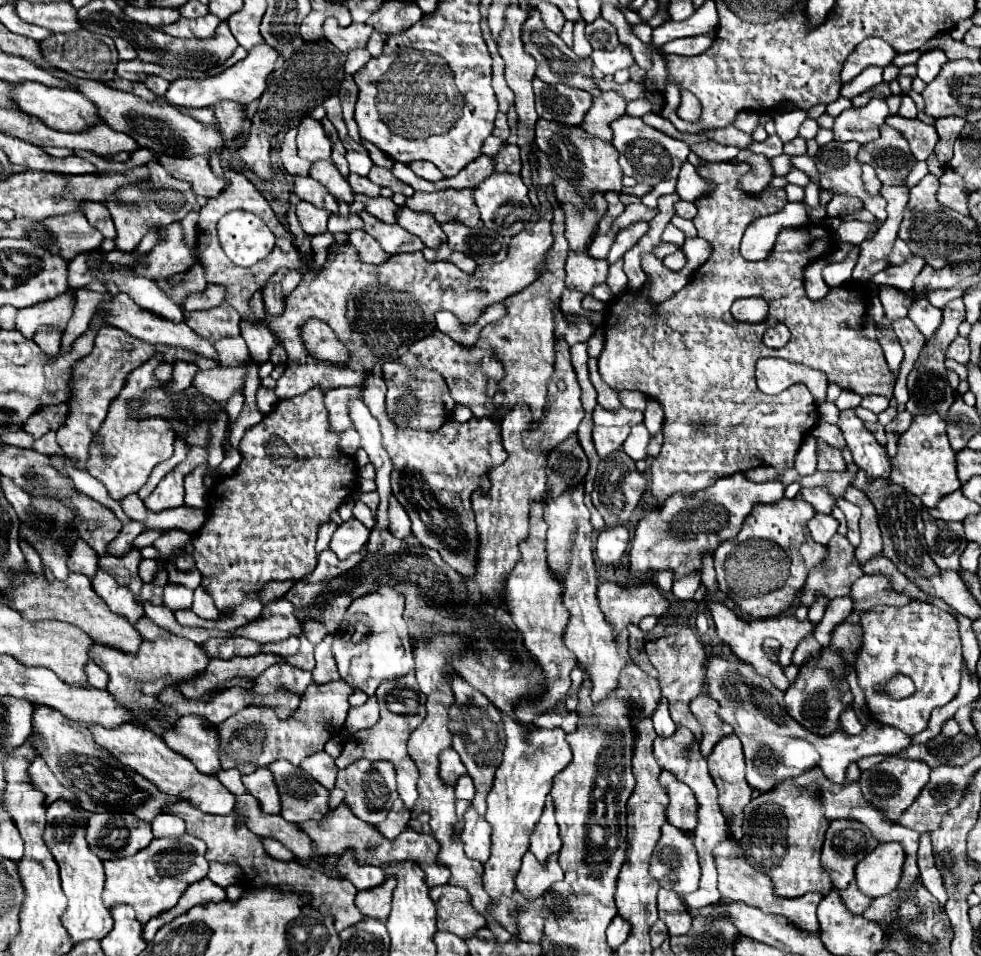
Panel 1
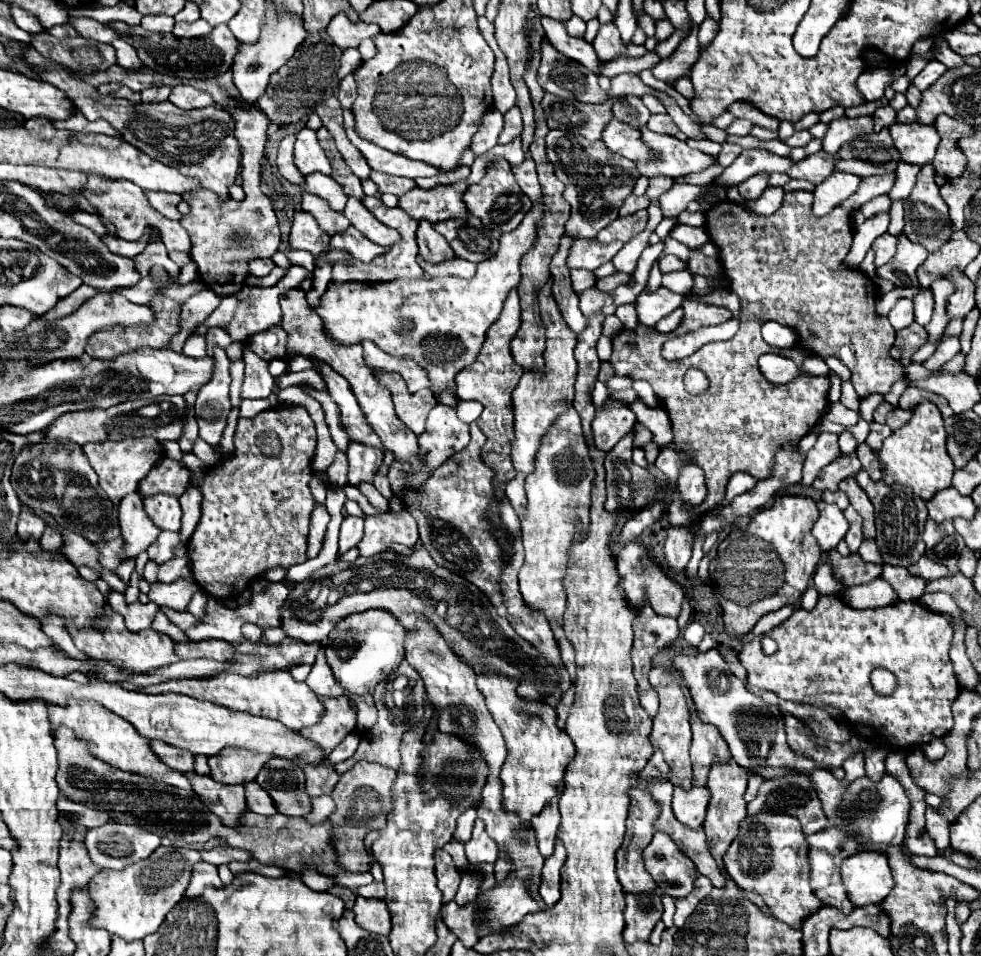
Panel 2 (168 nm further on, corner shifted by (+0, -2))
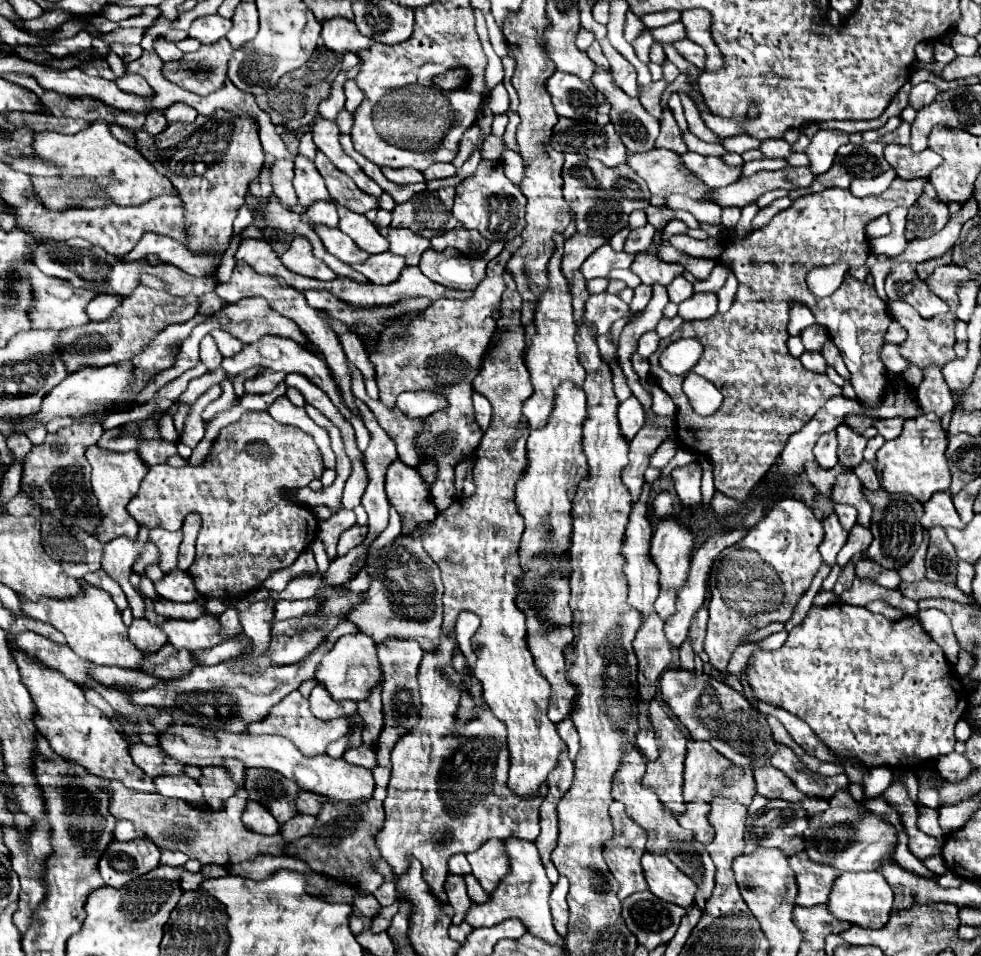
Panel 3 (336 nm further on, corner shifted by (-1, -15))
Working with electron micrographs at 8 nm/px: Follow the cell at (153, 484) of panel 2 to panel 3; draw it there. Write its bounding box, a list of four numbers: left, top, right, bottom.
[127,410,325,604]

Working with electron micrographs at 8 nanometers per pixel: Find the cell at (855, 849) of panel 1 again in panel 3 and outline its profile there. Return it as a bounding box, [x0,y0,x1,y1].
[789,852,837,906]

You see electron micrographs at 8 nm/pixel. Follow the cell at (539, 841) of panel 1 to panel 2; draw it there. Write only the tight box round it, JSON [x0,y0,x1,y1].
[538,837,566,907]

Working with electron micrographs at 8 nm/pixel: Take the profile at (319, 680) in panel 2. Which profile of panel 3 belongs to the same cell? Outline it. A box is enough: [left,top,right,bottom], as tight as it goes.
[309,684,357,720]

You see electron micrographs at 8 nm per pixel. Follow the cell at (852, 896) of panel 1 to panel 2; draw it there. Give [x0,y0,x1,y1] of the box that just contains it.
[818,883,854,913]

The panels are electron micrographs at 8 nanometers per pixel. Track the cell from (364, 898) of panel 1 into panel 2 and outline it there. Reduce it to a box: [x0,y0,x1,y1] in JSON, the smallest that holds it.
[354,899,390,935]

